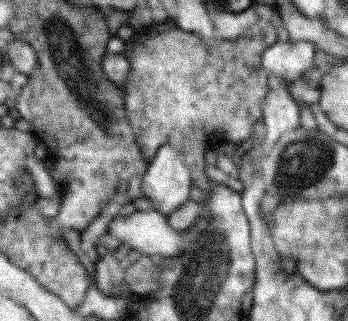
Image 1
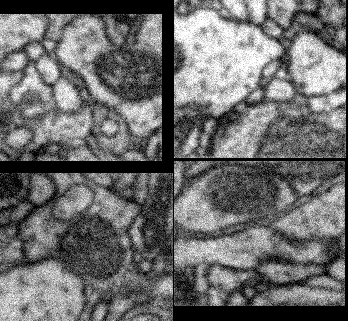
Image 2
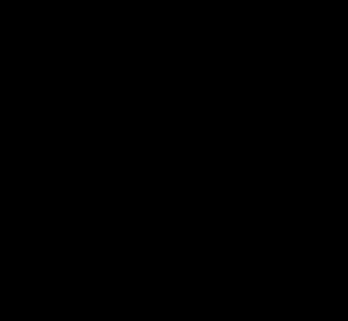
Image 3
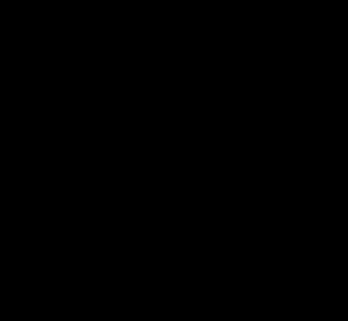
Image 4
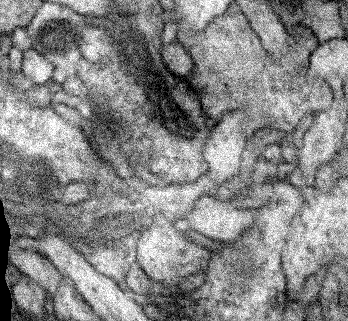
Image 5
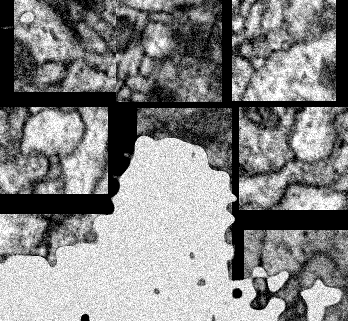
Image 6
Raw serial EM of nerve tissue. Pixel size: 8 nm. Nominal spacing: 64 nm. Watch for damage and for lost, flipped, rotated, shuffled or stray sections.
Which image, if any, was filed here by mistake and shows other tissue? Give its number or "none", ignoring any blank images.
2

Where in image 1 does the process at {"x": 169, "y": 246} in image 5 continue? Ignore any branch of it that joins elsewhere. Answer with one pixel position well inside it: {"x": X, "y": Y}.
{"x": 109, "y": 273}

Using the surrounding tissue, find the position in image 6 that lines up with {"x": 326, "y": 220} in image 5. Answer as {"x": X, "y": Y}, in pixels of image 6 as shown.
{"x": 280, "y": 89}

